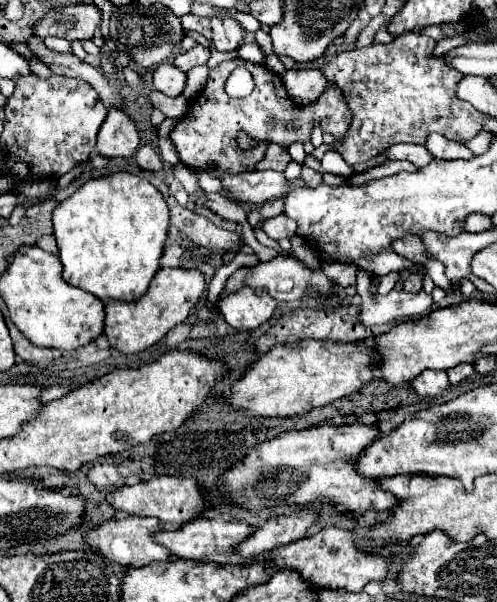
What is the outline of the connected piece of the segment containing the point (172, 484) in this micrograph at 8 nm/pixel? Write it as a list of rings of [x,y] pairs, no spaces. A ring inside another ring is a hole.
[[[166,475],[136,483],[136,485],[124,485],[122,489],[110,491],[106,499],[116,511],[160,519],[164,531],[174,531],[178,525],[182,525],[182,523],[190,521],[194,515],[198,515],[204,507],[204,497],[200,495],[196,481],[176,479],[176,477],[166,477]]]

